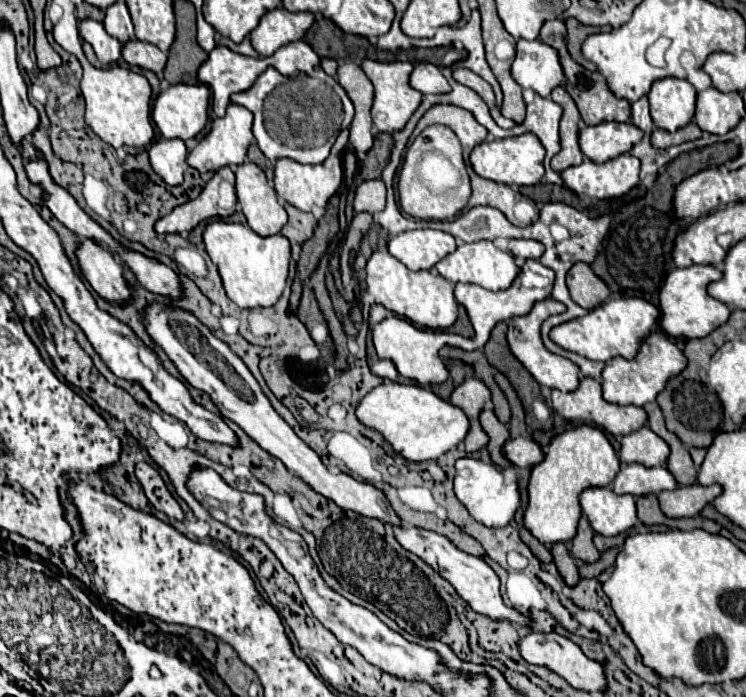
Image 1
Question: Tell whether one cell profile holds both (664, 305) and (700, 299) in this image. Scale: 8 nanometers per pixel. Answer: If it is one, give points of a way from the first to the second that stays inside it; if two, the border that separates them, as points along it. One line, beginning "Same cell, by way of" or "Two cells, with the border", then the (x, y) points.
Same cell, by way of (689, 301)

